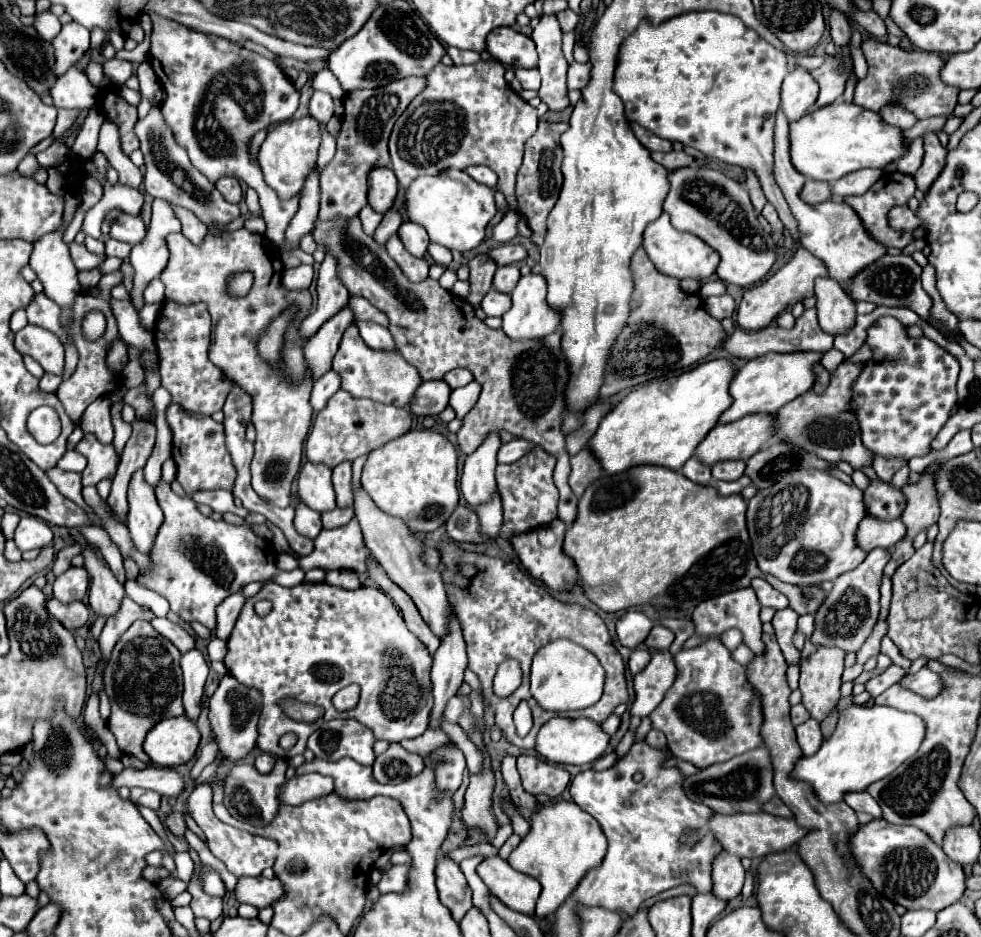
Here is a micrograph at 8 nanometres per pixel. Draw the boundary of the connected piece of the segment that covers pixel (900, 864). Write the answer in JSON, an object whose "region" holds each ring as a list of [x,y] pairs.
{"region":[[[884,819],[858,825],[848,839],[848,853],[860,867],[862,875],[874,885],[874,889],[896,905],[906,909],[932,909],[940,911],[962,897],[964,871],[954,861],[948,861],[946,853],[920,829],[892,825]]]}

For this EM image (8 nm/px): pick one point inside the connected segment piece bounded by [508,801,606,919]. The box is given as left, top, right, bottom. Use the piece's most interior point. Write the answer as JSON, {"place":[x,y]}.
{"place":[564,841]}

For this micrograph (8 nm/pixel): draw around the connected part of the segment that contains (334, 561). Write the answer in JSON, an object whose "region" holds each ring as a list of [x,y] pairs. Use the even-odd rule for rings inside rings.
{"region":[[[354,517],[342,527],[322,529],[320,535],[314,539],[314,551],[298,559],[298,565],[302,571],[348,569],[364,575],[368,573],[368,559],[370,553],[364,545],[360,525]]]}

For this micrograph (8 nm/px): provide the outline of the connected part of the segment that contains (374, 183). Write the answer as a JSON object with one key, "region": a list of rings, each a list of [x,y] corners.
{"region":[[[372,169],[368,175],[368,203],[376,213],[386,213],[398,195],[398,181],[390,169]]]}

